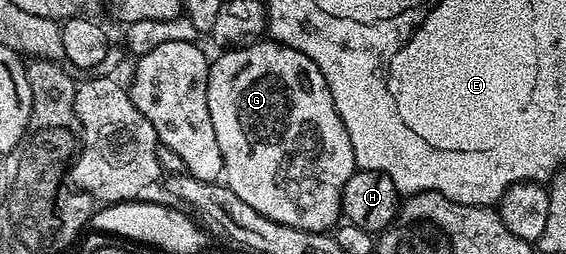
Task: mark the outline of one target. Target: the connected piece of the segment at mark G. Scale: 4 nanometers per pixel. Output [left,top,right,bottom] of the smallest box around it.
[207,38,358,233]

